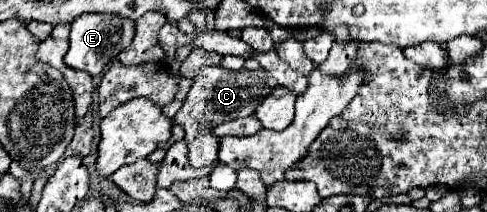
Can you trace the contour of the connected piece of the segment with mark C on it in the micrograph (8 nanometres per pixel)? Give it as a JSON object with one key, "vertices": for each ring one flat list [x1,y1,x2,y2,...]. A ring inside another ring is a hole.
{"vertices":[[221,65,217,67,205,67,191,83,191,89,183,101,183,107,175,115,175,123,185,129,185,143,189,147,189,161,193,167,205,167,217,161,217,147,219,139,213,135,213,127,231,121,235,117,247,117,253,115,259,107,261,99,271,91,275,85,275,79,265,71,229,71]]}

